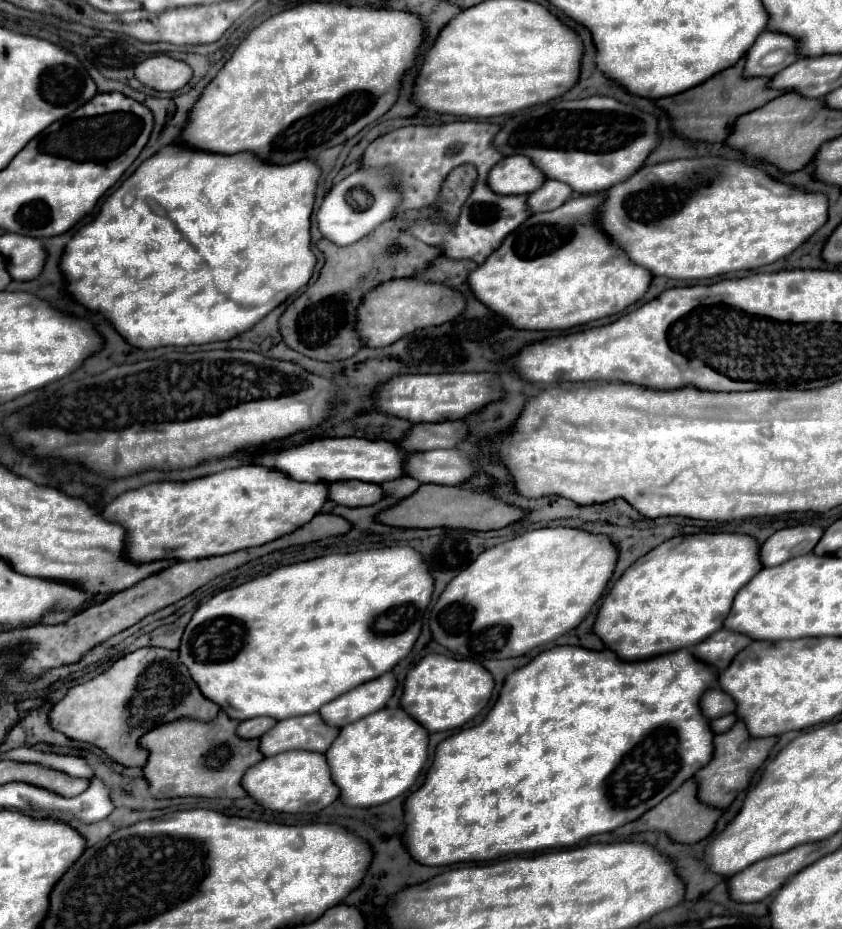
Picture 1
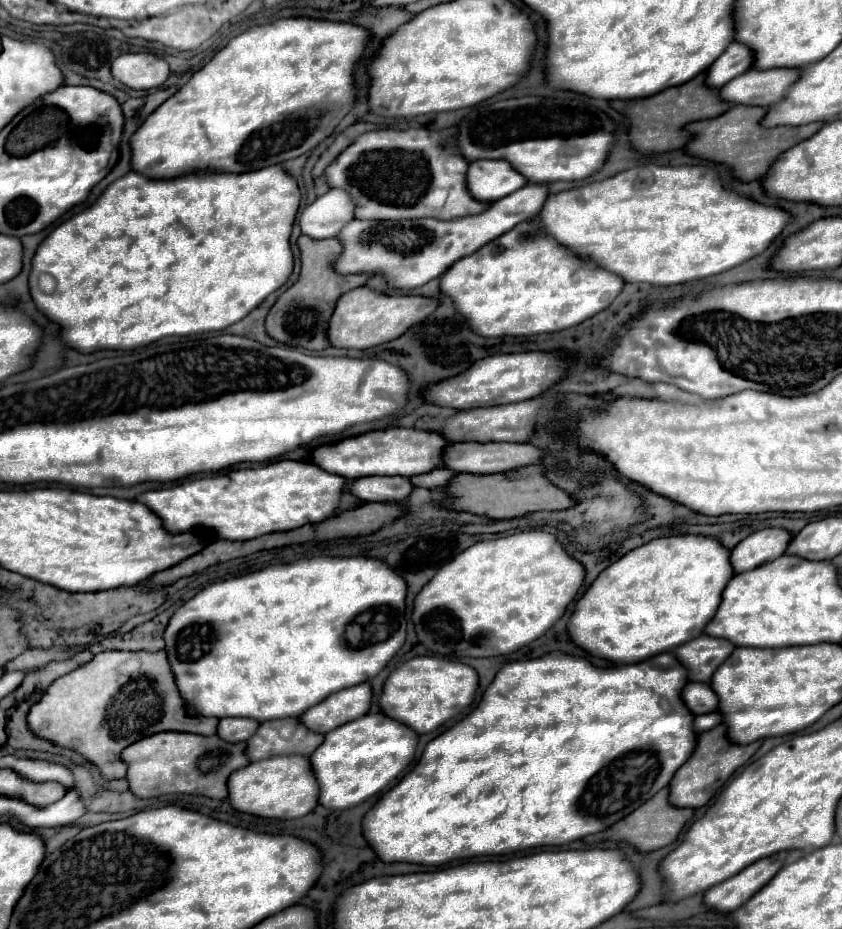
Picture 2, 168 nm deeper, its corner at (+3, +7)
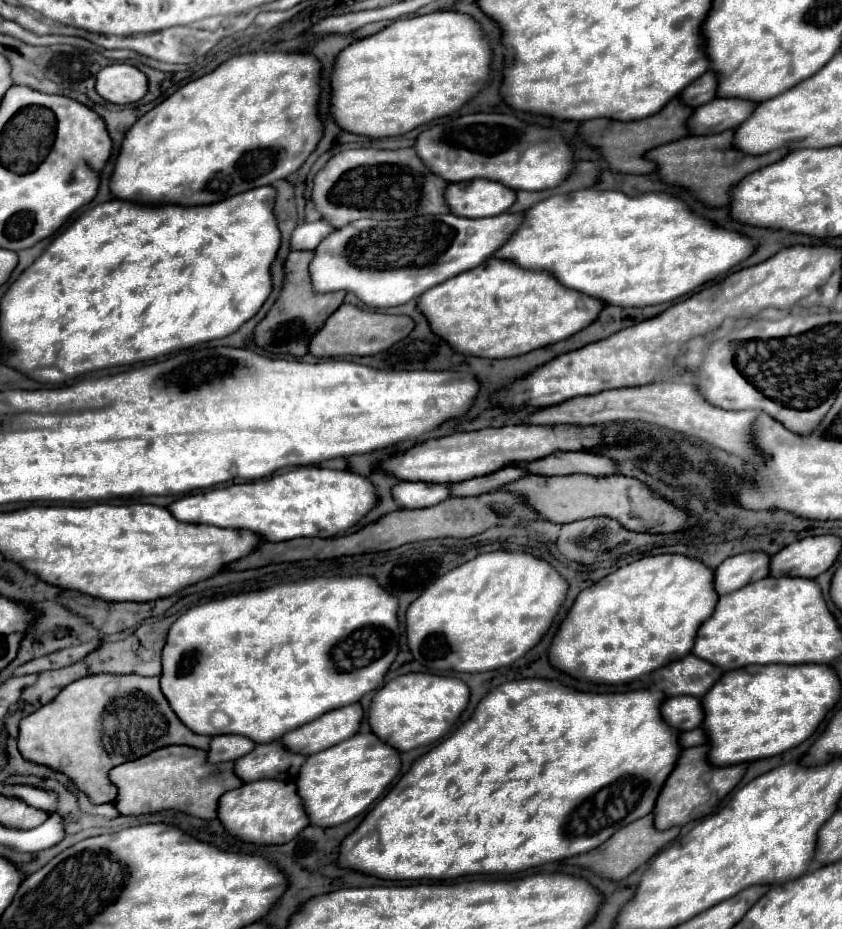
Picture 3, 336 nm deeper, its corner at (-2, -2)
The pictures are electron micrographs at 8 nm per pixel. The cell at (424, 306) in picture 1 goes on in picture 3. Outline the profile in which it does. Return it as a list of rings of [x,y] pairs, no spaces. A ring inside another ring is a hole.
[[[344,303],[340,305],[326,325],[312,337],[310,341],[310,355],[316,357],[344,357],[344,355],[376,355],[386,349],[390,349],[394,343],[408,337],[408,333],[414,329],[416,321],[408,315],[388,315],[388,313],[374,313],[364,311],[356,305]]]

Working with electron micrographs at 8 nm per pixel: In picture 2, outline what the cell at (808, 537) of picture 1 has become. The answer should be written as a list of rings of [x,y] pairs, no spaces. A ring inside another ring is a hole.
[[[779,528],[753,532],[731,550],[729,560],[731,560],[733,572],[735,574],[747,572],[761,564],[767,564],[769,560],[775,560],[777,556],[783,556],[789,540],[791,540],[791,534]]]

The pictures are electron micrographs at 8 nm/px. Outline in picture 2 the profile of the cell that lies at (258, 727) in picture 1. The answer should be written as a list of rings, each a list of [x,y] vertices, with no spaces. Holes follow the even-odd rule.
[[[223,718],[219,720],[217,726],[217,736],[225,742],[237,744],[237,742],[245,742],[249,740],[255,730],[259,728],[259,724],[255,720],[245,720],[245,718]]]

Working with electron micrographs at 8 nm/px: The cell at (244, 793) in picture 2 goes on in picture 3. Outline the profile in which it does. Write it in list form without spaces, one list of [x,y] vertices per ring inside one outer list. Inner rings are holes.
[[[258,779],[224,793],[218,803],[218,817],[234,837],[248,843],[268,845],[288,843],[310,825],[306,811],[302,811],[302,799],[298,797],[296,783],[284,783],[278,779]]]

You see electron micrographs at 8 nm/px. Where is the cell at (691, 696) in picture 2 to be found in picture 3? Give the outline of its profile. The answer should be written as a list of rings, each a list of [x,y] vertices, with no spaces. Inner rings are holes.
[[[668,697],[662,703],[662,717],[668,725],[690,731],[704,723],[704,709],[698,697]]]

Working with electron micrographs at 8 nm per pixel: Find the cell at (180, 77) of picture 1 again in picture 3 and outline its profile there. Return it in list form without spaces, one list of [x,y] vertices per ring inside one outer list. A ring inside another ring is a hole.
[[[108,65],[96,75],[96,91],[112,103],[134,103],[148,93],[148,77],[134,65]]]

